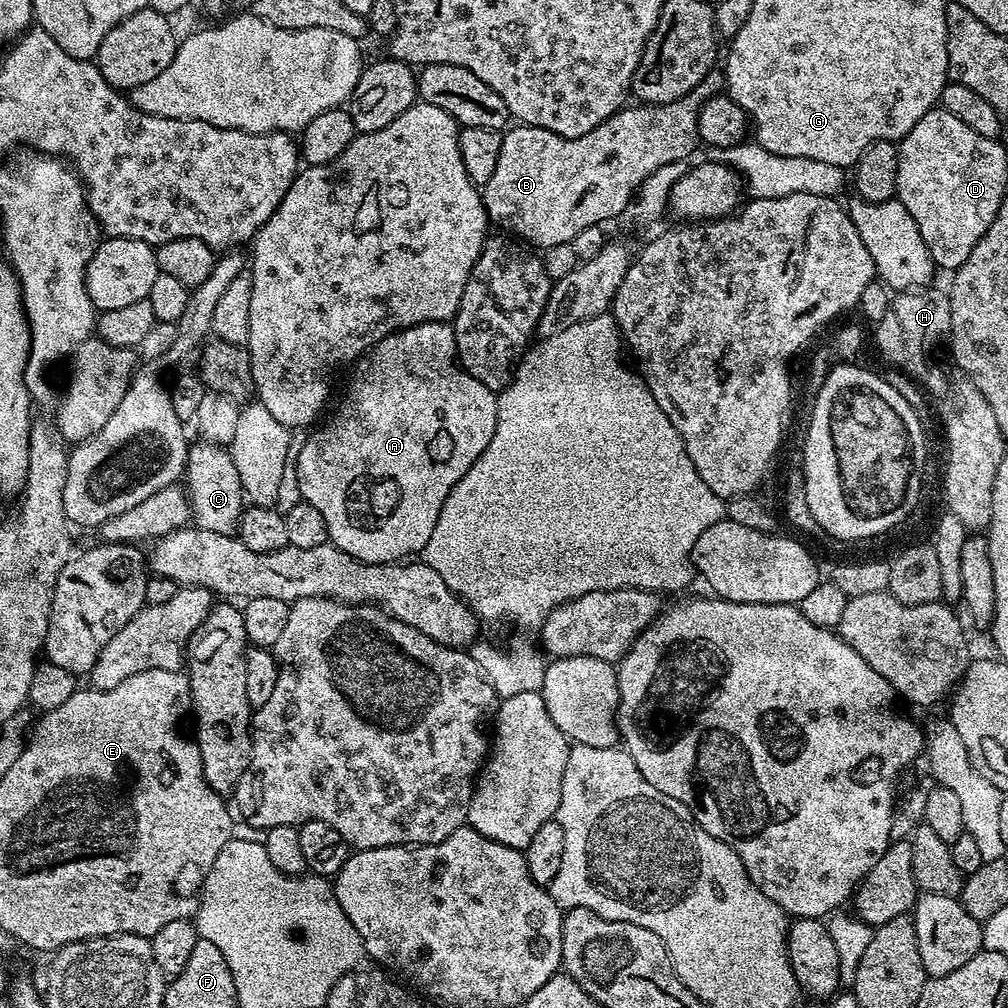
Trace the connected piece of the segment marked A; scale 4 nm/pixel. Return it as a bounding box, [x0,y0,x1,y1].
[295,320,498,564]

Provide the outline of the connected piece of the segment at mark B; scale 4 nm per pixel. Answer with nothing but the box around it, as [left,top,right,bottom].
[482,70,725,250]

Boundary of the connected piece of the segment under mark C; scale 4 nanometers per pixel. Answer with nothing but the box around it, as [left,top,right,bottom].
[186,442,246,535]

